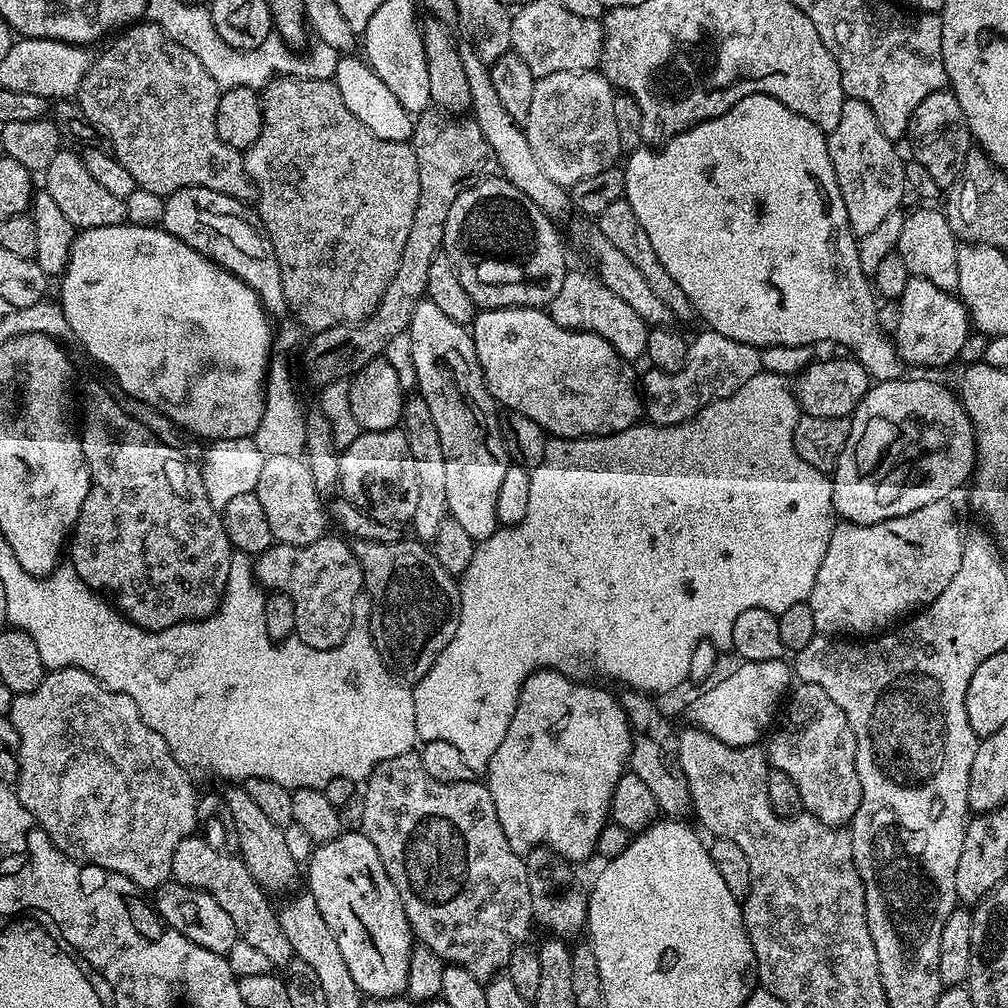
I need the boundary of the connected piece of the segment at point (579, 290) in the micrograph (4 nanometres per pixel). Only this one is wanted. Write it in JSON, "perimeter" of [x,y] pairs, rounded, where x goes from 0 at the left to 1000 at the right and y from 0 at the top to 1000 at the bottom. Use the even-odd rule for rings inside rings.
{"perimeter":[[[564,269],[558,280],[558,288],[550,292],[542,309],[550,315],[550,319],[554,319],[554,323],[563,325],[566,329],[584,329],[593,331],[593,335],[601,335],[601,339],[605,339],[605,343],[609,343],[609,347],[613,347],[619,357],[631,359],[631,356],[639,353],[645,323],[633,315],[629,307],[617,300],[617,296],[613,296],[613,292],[609,292],[609,288],[602,286],[590,273]]]}

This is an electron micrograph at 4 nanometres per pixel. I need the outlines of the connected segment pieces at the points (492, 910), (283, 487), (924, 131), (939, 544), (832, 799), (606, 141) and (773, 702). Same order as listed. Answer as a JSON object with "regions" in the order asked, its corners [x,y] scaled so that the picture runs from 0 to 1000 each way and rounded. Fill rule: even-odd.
{"regions":[[[[412,745],[404,746],[399,748],[395,752],[387,752],[381,754],[370,766],[368,766],[364,774],[360,775],[359,778],[359,794],[361,790],[361,799],[357,802],[357,817],[356,820],[359,822],[360,827],[363,831],[367,831],[367,835],[371,835],[371,839],[375,843],[375,851],[379,851],[379,859],[383,863],[383,867],[387,871],[387,875],[391,875],[391,883],[395,883],[395,887],[399,891],[399,899],[403,903],[403,911],[405,912],[405,918],[409,920],[410,930],[416,936],[427,938],[427,942],[431,942],[431,946],[435,946],[435,950],[440,952],[441,957],[453,956],[458,958],[462,962],[466,962],[466,966],[470,966],[470,970],[474,970],[478,974],[484,974],[493,967],[497,962],[503,961],[504,951],[506,946],[510,946],[510,942],[517,939],[521,936],[520,933],[524,929],[524,924],[530,921],[530,914],[528,911],[528,896],[526,895],[526,871],[522,871],[522,859],[520,858],[521,850],[517,848],[513,842],[506,839],[506,835],[502,831],[502,827],[498,827],[498,815],[494,815],[494,804],[490,804],[490,792],[486,792],[486,784],[484,783],[483,777],[474,776],[475,773],[469,772],[462,776],[450,776],[449,778],[443,778],[442,776],[435,776],[435,772],[427,772],[427,768],[423,768],[423,763],[419,761],[416,749]]],[[[276,450],[265,453],[260,462],[253,484],[256,498],[264,509],[264,518],[268,518],[271,537],[288,542],[304,542],[315,538],[323,530],[327,512],[317,498],[319,490],[313,485],[312,470],[308,470],[305,455],[298,452]]],[[[928,91],[907,109],[903,124],[903,136],[905,135],[905,151],[907,159],[919,165],[927,180],[934,188],[939,188],[954,173],[958,153],[966,145],[964,131],[954,113],[954,105],[950,105],[950,97],[943,91]]],[[[943,495],[923,498],[923,502],[915,502],[915,506],[907,506],[898,512],[876,516],[870,520],[830,519],[823,530],[823,542],[819,542],[819,554],[815,554],[815,563],[812,564],[812,573],[808,573],[808,585],[803,589],[800,596],[804,601],[804,605],[808,605],[808,621],[811,628],[826,633],[837,633],[842,629],[848,629],[853,633],[865,633],[878,625],[884,624],[886,620],[896,616],[902,609],[925,599],[927,593],[931,593],[931,589],[935,589],[935,585],[938,585],[938,581],[942,581],[946,569],[950,569],[950,562],[956,545],[957,529],[954,524],[952,528],[952,516],[948,513],[948,504],[944,499]]],[[[791,678],[785,684],[781,698],[773,715],[774,723],[772,718],[761,731],[763,759],[769,765],[784,768],[788,780],[792,780],[792,788],[796,788],[799,803],[805,809],[826,819],[844,818],[853,799],[855,784],[851,776],[849,733],[843,716],[839,716],[839,708],[831,704],[831,699],[815,681],[807,679]]],[[[560,71],[542,73],[529,85],[525,116],[518,126],[530,149],[530,157],[550,181],[566,188],[567,184],[608,166],[617,155],[613,120],[609,118],[612,92],[598,71]]],[[[775,653],[764,657],[739,655],[731,658],[731,663],[723,671],[716,672],[714,676],[711,674],[709,678],[702,681],[707,683],[700,684],[684,700],[683,710],[687,713],[684,715],[689,721],[695,722],[697,726],[702,726],[705,730],[729,742],[750,738],[753,730],[757,731],[767,721],[772,710],[772,703],[787,682],[788,667],[783,656],[782,659],[780,656],[781,654]],[[770,701],[772,701],[771,706]],[[766,713],[768,713],[767,718]]]]}

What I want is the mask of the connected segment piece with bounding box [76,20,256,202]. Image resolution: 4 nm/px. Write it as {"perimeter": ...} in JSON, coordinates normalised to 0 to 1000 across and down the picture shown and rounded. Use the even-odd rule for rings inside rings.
{"perimeter":[[[146,20],[136,22],[125,28],[122,34],[114,37],[113,42],[119,46],[119,50],[115,50],[115,56],[113,56],[111,51],[105,48],[100,53],[100,57],[97,56],[92,61],[90,69],[86,71],[85,77],[78,85],[75,100],[81,111],[85,113],[85,117],[89,118],[90,123],[98,130],[102,132],[104,130],[107,133],[111,139],[110,150],[115,159],[121,161],[121,165],[125,165],[125,169],[129,169],[129,177],[133,177],[136,187],[149,188],[149,192],[157,192],[164,196],[182,187],[203,187],[204,188],[216,188],[216,192],[231,194],[234,198],[249,199],[254,193],[254,186],[250,184],[249,177],[244,173],[241,154],[235,148],[221,143],[214,132],[216,101],[220,88],[213,83],[212,78],[204,71],[203,65],[200,65],[196,58],[190,56],[188,50],[185,50],[184,46],[179,46],[177,42],[171,41],[156,25],[150,24]],[[125,40],[129,44],[127,50],[123,50]]]}

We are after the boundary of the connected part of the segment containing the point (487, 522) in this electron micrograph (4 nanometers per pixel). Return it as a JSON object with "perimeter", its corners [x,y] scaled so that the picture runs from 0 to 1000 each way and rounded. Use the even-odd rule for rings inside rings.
{"perimeter":[[[423,296],[411,308],[404,328],[411,351],[413,385],[425,400],[431,423],[435,423],[442,454],[444,511],[466,530],[468,537],[481,536],[494,523],[494,485],[506,457],[496,430],[494,402],[480,382],[468,330],[461,322],[447,318]]]}

